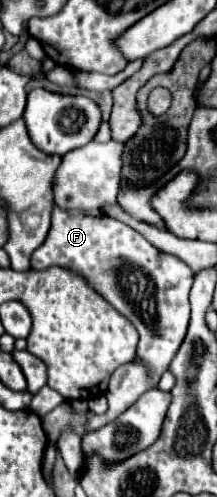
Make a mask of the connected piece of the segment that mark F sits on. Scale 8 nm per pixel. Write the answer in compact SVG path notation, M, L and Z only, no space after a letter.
M57 204L51 212L51 228L45 242L31 254L33 270L61 266L85 278L117 312L121 312L139 332L137 360L123 364L111 376L107 388L109 410L103 416L91 416L87 430L97 430L115 420L143 392L157 386L161 374L169 368L181 346L189 324L189 290L193 270L173 254L165 254L149 244L137 230L105 214L85 214L63 210Z

